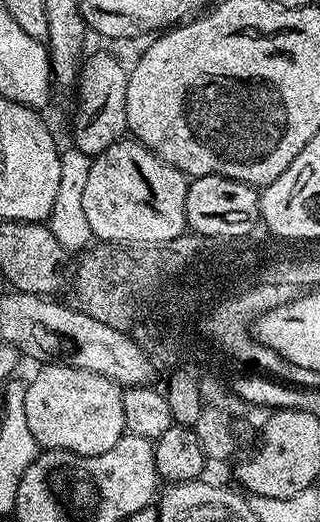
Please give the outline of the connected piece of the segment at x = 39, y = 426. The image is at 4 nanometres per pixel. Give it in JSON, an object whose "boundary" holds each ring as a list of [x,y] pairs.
{"boundary":[[[47,363],[39,367],[35,378],[27,381],[25,419],[29,419],[29,431],[33,431],[33,439],[37,439],[37,443],[44,450],[64,449],[82,457],[101,455],[109,451],[109,447],[117,447],[117,443],[125,435],[127,424],[123,406],[123,389],[118,381],[104,377],[102,373]]]}

